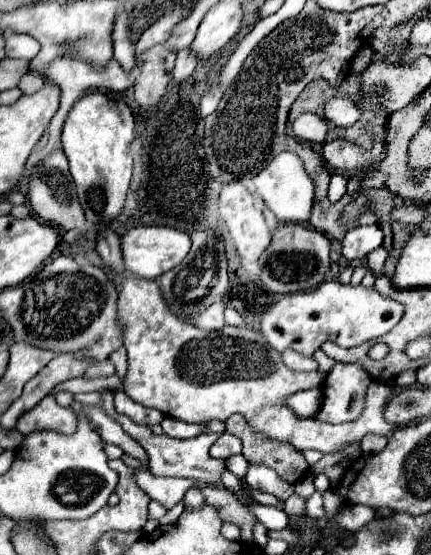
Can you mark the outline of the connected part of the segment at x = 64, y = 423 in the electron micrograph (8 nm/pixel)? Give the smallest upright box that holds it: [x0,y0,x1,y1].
[16,394,78,436]

